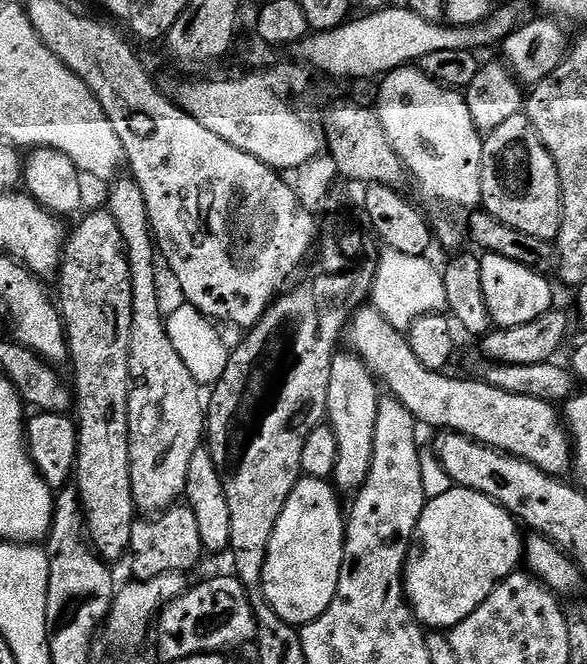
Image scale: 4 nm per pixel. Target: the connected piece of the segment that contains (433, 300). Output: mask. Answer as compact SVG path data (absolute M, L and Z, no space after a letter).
M385 251L383 255L384 257L379 257L376 274L372 281L370 304L371 307L380 311L382 318L386 318L386 322L390 322L390 326L394 326L394 330L406 334L412 329L414 322L418 322L418 318L448 312L443 271L439 267L435 268L428 256L411 256L410 254L398 254L389 251Z

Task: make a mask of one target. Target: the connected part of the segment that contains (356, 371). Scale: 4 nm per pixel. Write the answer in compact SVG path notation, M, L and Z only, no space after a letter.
M345 350L334 357L330 366L326 424L338 442L338 462L334 466L331 479L341 493L359 492L370 474L370 462L374 458L374 422L378 422L381 399L382 392L376 377L359 356Z

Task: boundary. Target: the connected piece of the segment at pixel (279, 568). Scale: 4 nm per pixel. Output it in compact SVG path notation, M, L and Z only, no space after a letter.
M304 476L297 480L294 490L290 490L290 498L282 506L282 514L278 514L278 522L274 526L274 534L270 534L270 542L266 550L266 566L262 570L260 587L264 590L266 602L282 618L282 622L293 626L303 626L322 618L334 602L338 590L338 578L342 574L344 561L344 530L346 527L346 508L340 505L341 493L328 480L319 480L313 476Z

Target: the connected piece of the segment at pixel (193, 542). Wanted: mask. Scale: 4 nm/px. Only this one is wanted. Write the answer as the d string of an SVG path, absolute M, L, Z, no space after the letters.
M173 506L151 518L140 518L133 523L130 560L132 556L132 572L136 580L153 580L171 572L188 574L204 555L198 521L194 518L194 510L187 506Z

